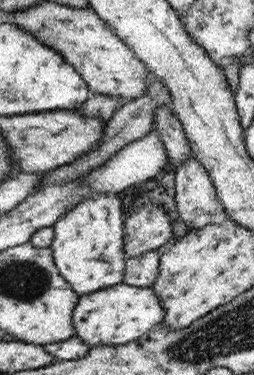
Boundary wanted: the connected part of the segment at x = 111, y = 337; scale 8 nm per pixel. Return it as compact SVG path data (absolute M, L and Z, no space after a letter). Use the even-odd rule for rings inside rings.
M122 283L80 297L74 308L73 322L76 335L90 347L97 345L124 345L151 332L166 315L160 295L154 288Z

